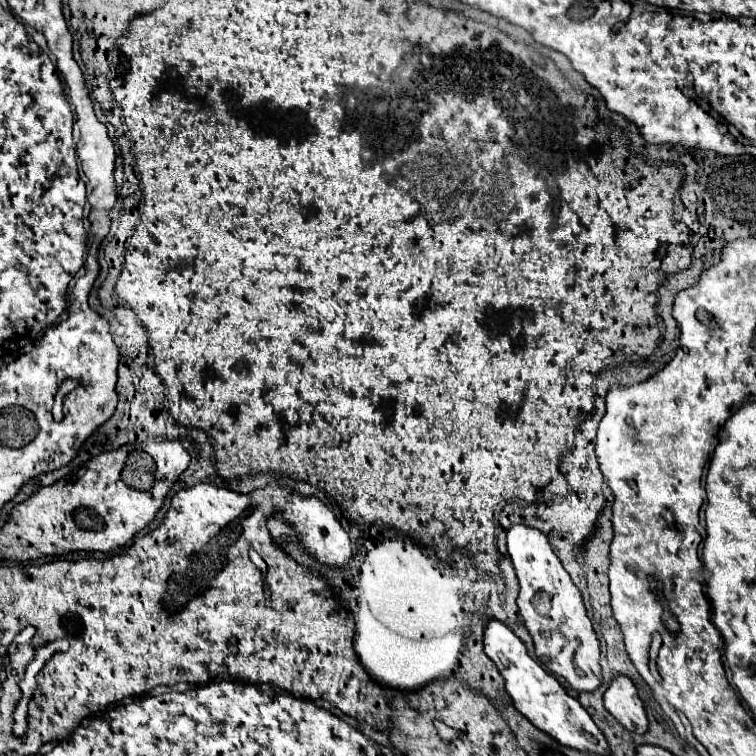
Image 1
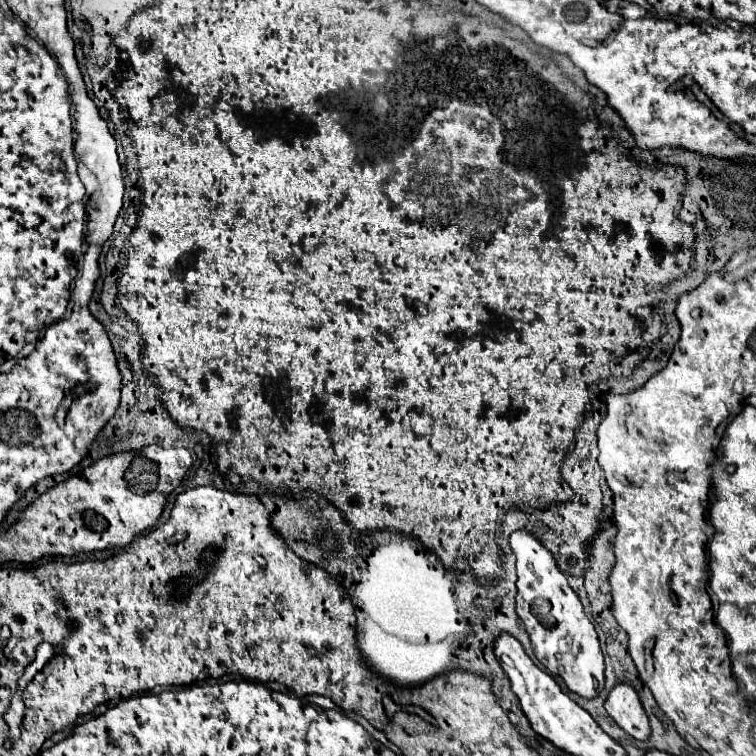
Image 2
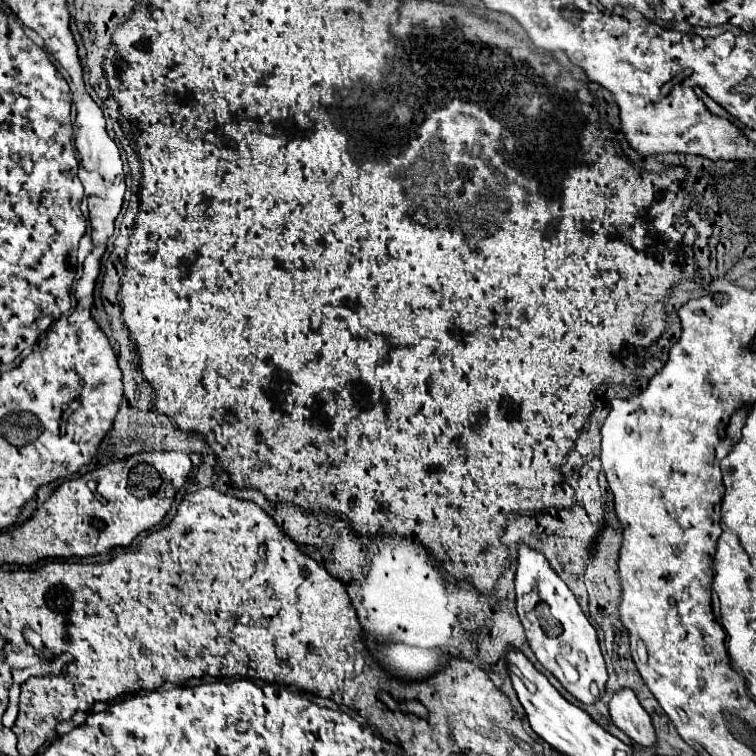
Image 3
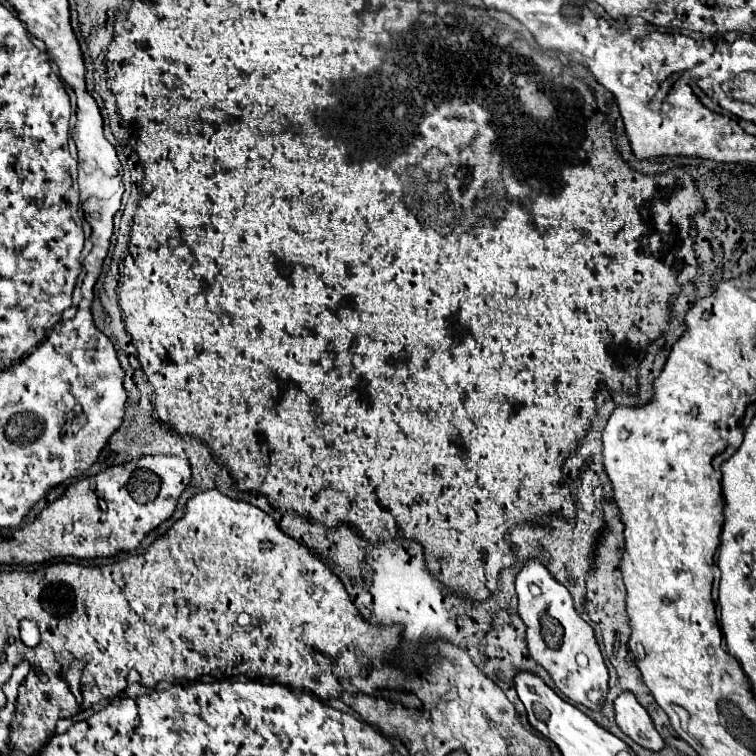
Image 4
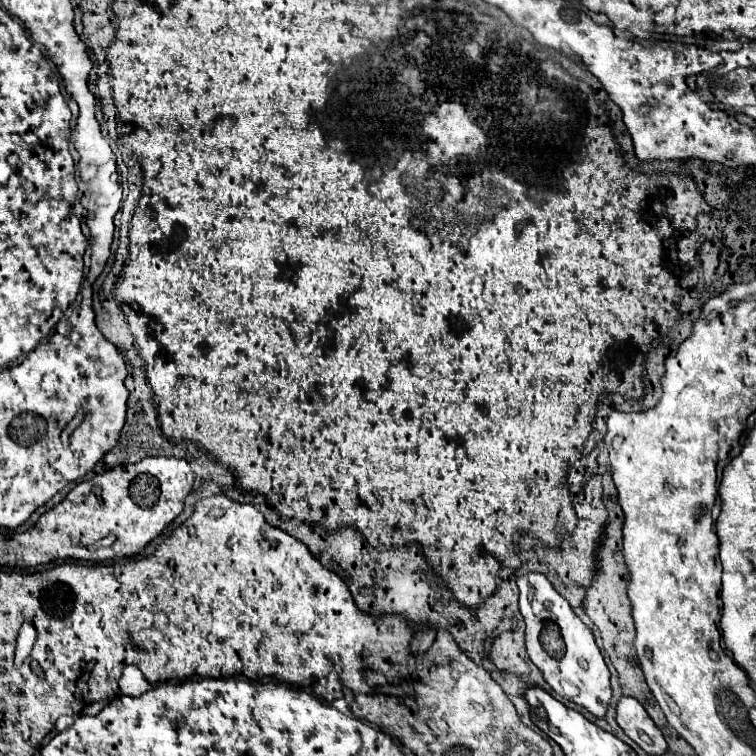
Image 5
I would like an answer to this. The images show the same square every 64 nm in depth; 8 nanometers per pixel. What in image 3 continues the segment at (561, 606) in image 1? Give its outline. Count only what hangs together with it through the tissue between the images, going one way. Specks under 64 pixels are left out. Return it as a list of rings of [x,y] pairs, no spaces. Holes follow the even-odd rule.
[[[518,542],[516,548],[518,548],[516,612],[520,616],[520,622],[526,628],[528,644],[530,644],[534,656],[538,658],[538,662],[548,672],[552,672],[576,700],[580,700],[584,704],[594,704],[600,698],[600,694],[604,692],[604,684],[608,680],[606,662],[604,662],[604,656],[602,656],[600,644],[598,644],[598,634],[596,634],[594,626],[588,622],[588,618],[584,616],[576,596],[562,582],[562,578],[552,570],[546,556],[542,552],[530,548],[524,542]],[[542,604],[546,604],[546,606],[542,606]],[[545,610],[550,610],[550,614],[562,622],[564,630],[560,636],[548,636],[542,630],[538,617],[540,617],[539,612]],[[594,688],[598,688],[598,692],[594,692]]]

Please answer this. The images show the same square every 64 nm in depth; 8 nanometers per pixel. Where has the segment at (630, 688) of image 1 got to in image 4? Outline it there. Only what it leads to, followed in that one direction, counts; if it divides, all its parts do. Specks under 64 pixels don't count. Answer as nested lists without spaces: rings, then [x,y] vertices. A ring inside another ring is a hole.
[[[622,692],[614,700],[614,714],[618,728],[630,736],[636,744],[648,750],[660,750],[664,746],[664,740],[656,732],[652,718],[648,712],[638,704],[632,692]]]

